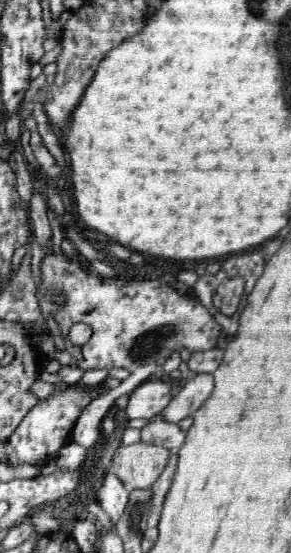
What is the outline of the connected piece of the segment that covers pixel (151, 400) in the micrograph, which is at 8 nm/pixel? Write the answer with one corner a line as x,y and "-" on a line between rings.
160,379
148,380
133,390
124,404
128,419
152,419
161,414
169,402
172,401
169,383

